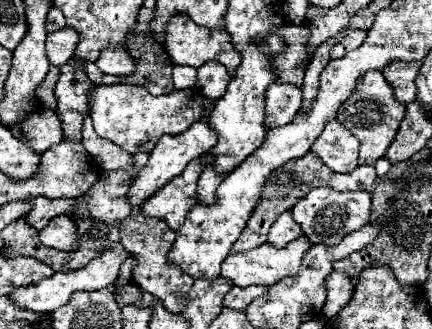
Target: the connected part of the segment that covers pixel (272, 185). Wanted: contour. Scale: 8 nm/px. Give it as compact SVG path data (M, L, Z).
M309 152L307 156L299 158L299 160L291 160L287 162L283 168L279 168L277 172L271 174L269 182L265 184L263 188L263 196L255 208L255 212L251 214L243 234L239 236L239 240L233 244L233 250L231 252L245 252L245 250L253 250L261 244L265 244L267 240L267 232L271 228L271 224L277 220L279 214L291 210L301 198L305 198L315 186L329 186L337 192L353 192L353 190L369 190L377 180L377 172L375 172L375 166L359 166L357 170L349 172L349 174L339 174L339 172L333 172L331 168L327 168L317 154Z

